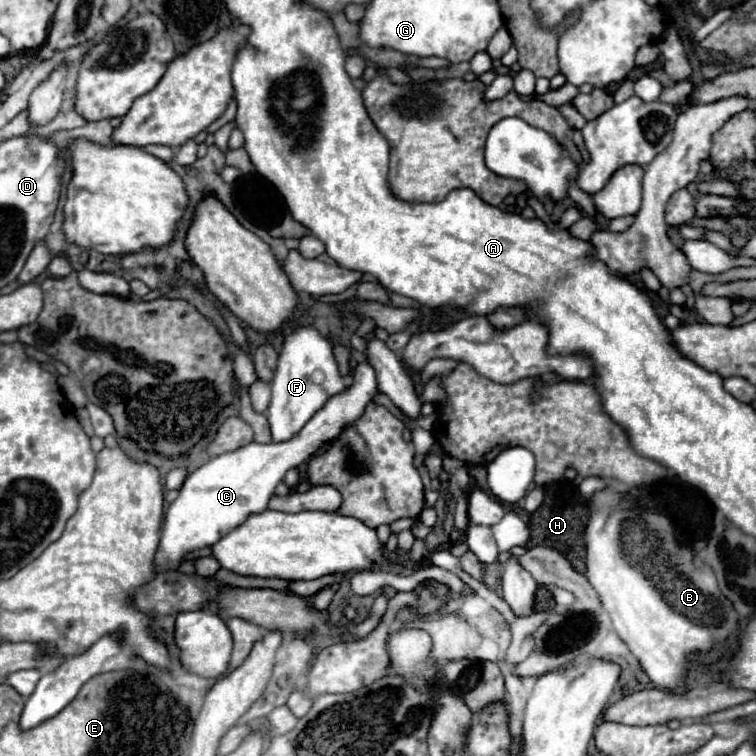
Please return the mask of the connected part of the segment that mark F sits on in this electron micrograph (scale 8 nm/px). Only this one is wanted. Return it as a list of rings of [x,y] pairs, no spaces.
[[[296,325],[288,335],[284,335],[282,351],[278,357],[278,369],[272,379],[272,401],[266,411],[272,441],[288,441],[294,437],[310,417],[322,409],[322,405],[334,395],[344,391],[353,383],[352,375],[343,377],[334,359],[334,343],[322,335],[314,325]]]

